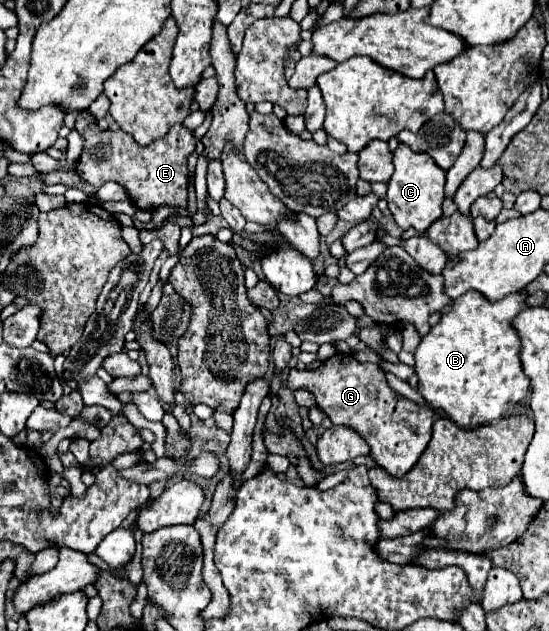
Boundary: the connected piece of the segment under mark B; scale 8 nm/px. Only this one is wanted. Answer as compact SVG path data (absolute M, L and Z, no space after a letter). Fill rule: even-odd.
M469 291L453 301L451 311L445 313L425 337L421 337L421 343L415 349L413 369L419 377L417 391L425 399L427 407L435 411L441 409L461 429L473 429L501 419L513 405L517 405L529 393L529 377L525 377L519 359L521 341L511 327L511 319L527 307L525 299L527 297L523 293L511 293L509 297L491 303L481 293Z

